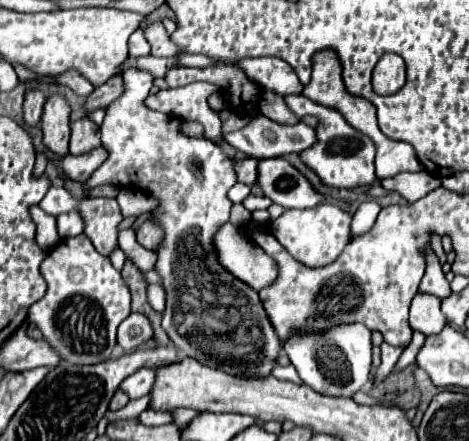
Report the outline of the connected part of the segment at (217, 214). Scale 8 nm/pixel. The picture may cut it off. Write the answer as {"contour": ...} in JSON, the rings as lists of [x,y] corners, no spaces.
{"contour":[[[126,69],[124,71],[126,91],[116,103],[108,105],[108,113],[100,127],[102,145],[108,151],[108,159],[92,173],[88,181],[82,183],[84,191],[92,191],[98,185],[116,185],[116,187],[138,187],[148,191],[148,195],[160,199],[160,207],[154,211],[154,221],[164,227],[164,247],[160,247],[156,271],[162,275],[162,285],[166,289],[166,311],[162,315],[162,327],[180,349],[182,355],[192,357],[208,367],[220,367],[230,375],[244,377],[264,377],[270,375],[276,365],[278,351],[282,349],[280,339],[276,337],[270,321],[264,313],[260,297],[246,283],[232,279],[228,271],[216,263],[216,253],[212,251],[212,235],[220,223],[226,223],[230,217],[230,199],[226,197],[228,189],[238,181],[234,171],[234,159],[228,157],[220,147],[208,139],[192,139],[178,131],[180,119],[170,117],[158,111],[144,107],[144,97],[154,83],[154,75],[144,69]]]}

